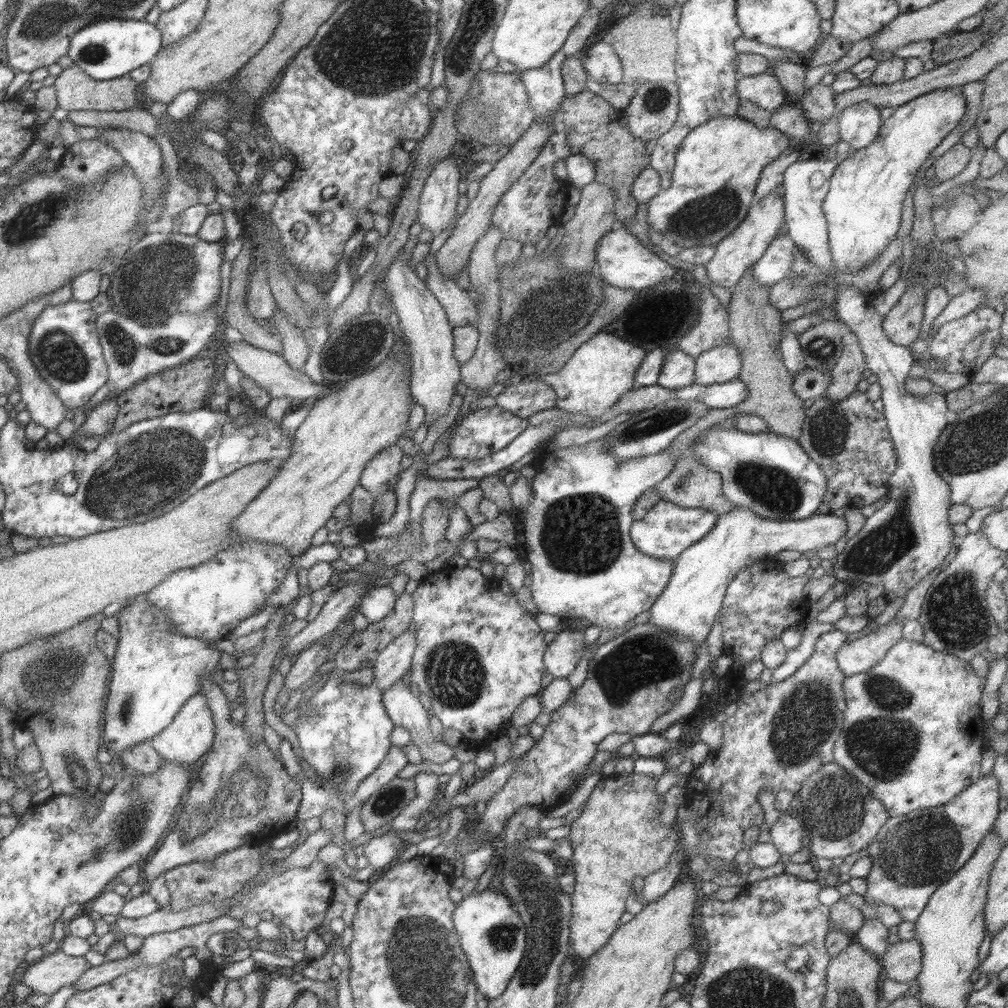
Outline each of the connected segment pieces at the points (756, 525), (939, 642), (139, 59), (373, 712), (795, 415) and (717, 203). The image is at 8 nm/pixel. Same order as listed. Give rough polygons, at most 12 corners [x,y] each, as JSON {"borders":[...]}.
{"borders":[[[733,508],[673,561],[647,623],[697,648],[727,585],[781,550],[836,540],[845,518]],[[967,533],[915,619],[968,664],[999,632],[984,592],[1007,551]],[[106,17],[69,40],[66,55],[109,81],[149,63],[160,33],[145,20]],[[328,672],[292,727],[340,798],[388,753],[373,684]],[[747,267],[730,290],[737,378],[768,432],[797,441],[803,401],[780,355],[780,310]],[[737,114],[692,128],[648,226],[679,248],[746,217],[791,143]]]}

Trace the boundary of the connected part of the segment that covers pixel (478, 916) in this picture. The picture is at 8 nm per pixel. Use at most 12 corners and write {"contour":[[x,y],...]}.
{"contour":[[503,892],[464,897],[452,922],[475,990],[495,1000],[526,951]]}

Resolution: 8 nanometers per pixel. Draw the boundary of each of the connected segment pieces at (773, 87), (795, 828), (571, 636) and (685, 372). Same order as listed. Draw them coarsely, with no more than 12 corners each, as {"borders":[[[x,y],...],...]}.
{"borders":[[[769,70],[740,76],[739,100],[772,111],[788,101]],[[780,813],[768,830],[785,856],[802,845],[805,826],[799,816]],[[564,628],[546,645],[542,662],[566,678],[586,648],[579,630]],[[672,345],[656,384],[669,391],[695,381],[694,358]]]}

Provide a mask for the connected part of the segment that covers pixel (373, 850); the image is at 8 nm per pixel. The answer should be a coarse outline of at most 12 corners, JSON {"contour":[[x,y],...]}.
{"contour":[[399,832],[372,837],[363,855],[378,873],[405,848]]}

